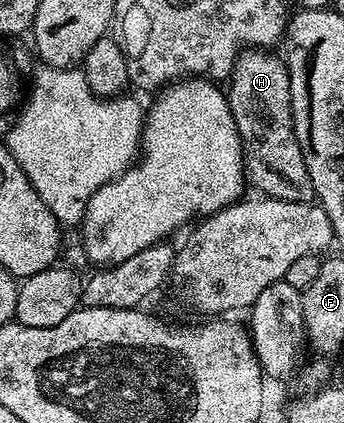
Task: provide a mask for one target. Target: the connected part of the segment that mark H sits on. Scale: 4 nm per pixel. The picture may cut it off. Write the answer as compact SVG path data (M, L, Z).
M245 48L239 53L239 57L235 59L235 68L232 70L229 83L231 83L231 89L226 89L225 95L227 101L231 104L231 113L235 119L235 125L237 126L237 134L239 135L239 141L243 147L243 166L245 169L246 179L256 188L256 193L262 194L264 197L273 200L288 200L289 202L305 202L306 204L312 203L315 200L315 191L313 190L313 178L309 178L309 170L305 166L305 158L303 157L303 151L301 146L297 142L295 137L295 127L293 126L293 106L291 105L291 79L287 73L287 62L282 55L274 56L274 51L265 48Z

